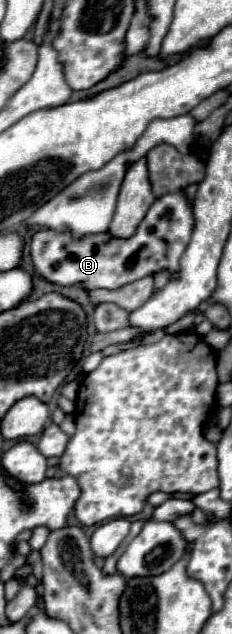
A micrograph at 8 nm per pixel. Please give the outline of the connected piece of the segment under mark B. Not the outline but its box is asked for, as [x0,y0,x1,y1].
[29,191,193,291]

